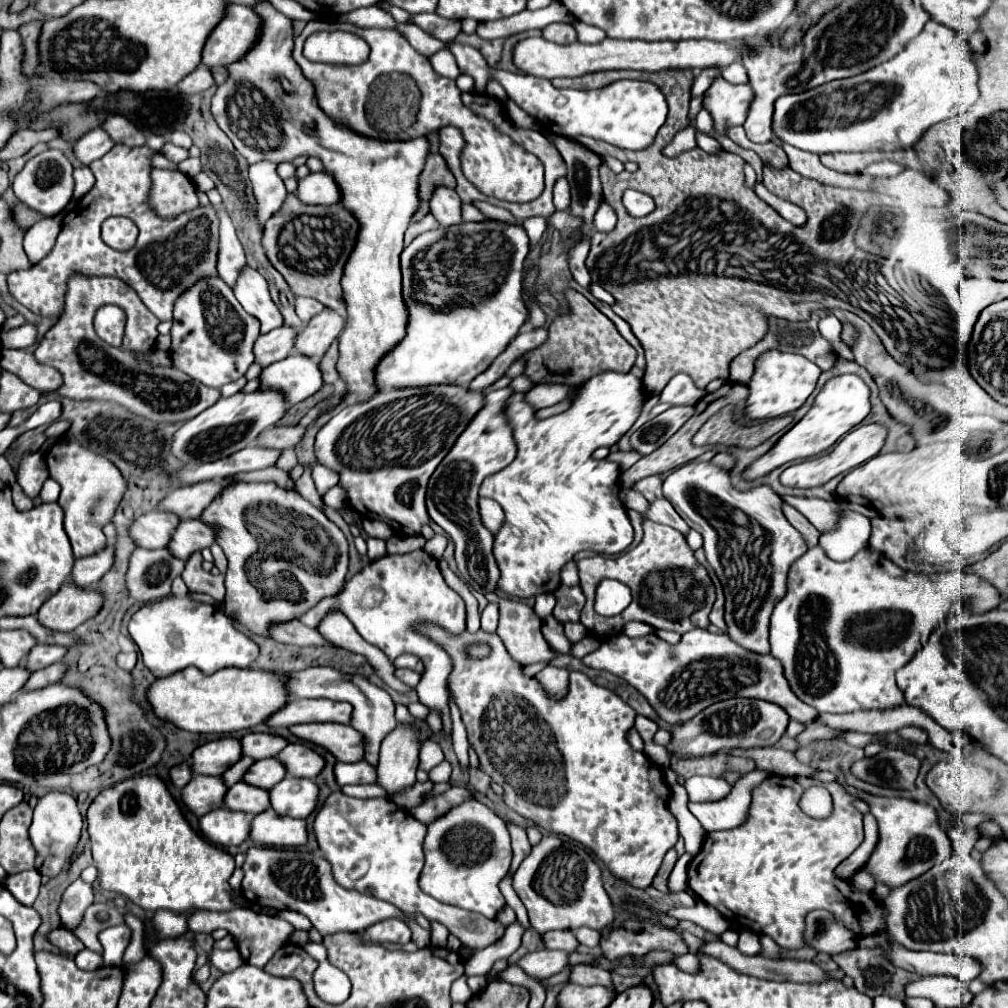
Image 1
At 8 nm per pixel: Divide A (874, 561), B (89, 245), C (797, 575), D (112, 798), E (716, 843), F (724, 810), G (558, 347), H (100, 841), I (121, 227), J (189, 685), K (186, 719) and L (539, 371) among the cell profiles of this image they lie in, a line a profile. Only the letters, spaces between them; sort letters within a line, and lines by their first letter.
A C
B
D H
E
F
G L
I
J K

